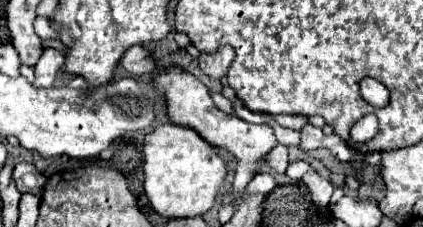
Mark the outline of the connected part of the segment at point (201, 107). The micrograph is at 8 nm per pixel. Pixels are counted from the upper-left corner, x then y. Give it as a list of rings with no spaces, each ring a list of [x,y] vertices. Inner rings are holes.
[[[169,66],[165,70],[159,70],[159,74],[155,74],[155,78],[153,78],[153,88],[159,94],[163,94],[165,110],[167,110],[167,116],[169,116],[171,122],[189,126],[189,128],[197,130],[209,144],[213,144],[217,148],[225,148],[231,154],[235,154],[239,164],[237,164],[237,174],[235,174],[233,190],[235,192],[245,190],[249,180],[259,172],[257,160],[263,160],[267,156],[267,152],[273,146],[277,146],[273,128],[269,124],[249,124],[245,120],[239,120],[239,118],[223,114],[213,104],[209,88],[203,82],[199,82],[193,74],[185,72],[179,66]]]

